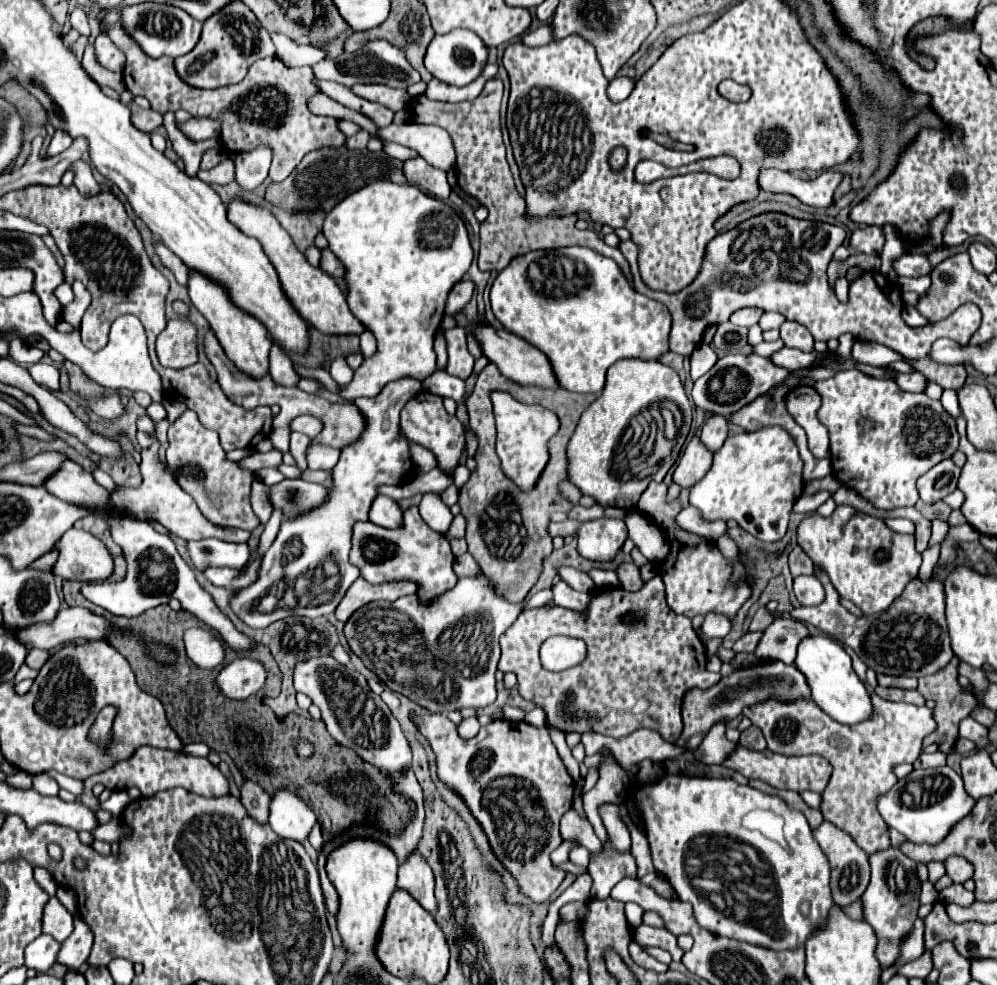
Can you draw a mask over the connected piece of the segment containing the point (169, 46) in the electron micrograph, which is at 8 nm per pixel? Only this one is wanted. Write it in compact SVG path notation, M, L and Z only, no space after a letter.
M138 3L134 7L122 7L120 23L148 57L186 55L194 49L202 31L202 23L196 23L196 19L192 19L186 11L180 11L178 7L168 7L166 3Z

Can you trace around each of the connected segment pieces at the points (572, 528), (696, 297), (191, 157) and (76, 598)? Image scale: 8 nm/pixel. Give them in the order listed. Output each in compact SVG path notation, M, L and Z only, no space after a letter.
M566 519L566 521L562 521L562 523L550 523L548 525L548 533L552 535L552 537L556 537L556 535L562 535L562 537L566 537L566 535L574 535L576 533L576 529L578 529L578 521L574 521L574 519Z
M768 211L742 221L738 227L726 233L716 235L706 247L700 275L696 275L696 279L678 293L662 293L644 287L638 271L640 247L636 247L636 243L622 241L620 251L630 263L636 291L668 307L672 315L670 351L674 353L688 357L702 343L704 329L728 321L732 311L740 307L764 307L764 311L778 311L788 321L798 321L806 325L816 341L828 341L842 333L852 333L858 341L882 343L900 353L916 371L924 373L930 381L936 381L944 389L948 387L958 391L966 381L964 365L940 365L930 361L930 345L940 337L948 337L960 345L968 345L968 339L980 327L980 309L972 303L964 303L964 307L956 309L944 321L924 327L908 327L900 317L902 295L898 285L894 281L888 281L878 271L868 271L858 277L849 287L848 303L842 305L836 299L834 291L828 287L826 267L832 259L832 253L838 245L844 243L844 239L844 227Z
M168 112L164 115L164 127L168 131L168 137L172 141L174 151L184 161L184 173L188 177L196 177L198 167L200 167L200 159L202 159L204 151L212 148L220 149L222 147L222 141L219 137L208 139L208 141L192 141L190 137L186 137L176 127L174 112Z
M64 581L64 601L66 601L70 607L72 607L72 605L82 605L82 607L94 611L96 615L100 615L100 607L88 603L88 601L84 599L84 595L80 595L80 587L82 587L82 583L78 583L78 581Z

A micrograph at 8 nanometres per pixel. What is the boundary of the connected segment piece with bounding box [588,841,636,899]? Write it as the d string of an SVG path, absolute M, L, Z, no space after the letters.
M610 841L604 843L604 851L598 855L592 855L588 873L594 879L590 897L604 899L608 897L612 885L616 885L622 877L636 877L636 863L630 853L614 853L610 849Z

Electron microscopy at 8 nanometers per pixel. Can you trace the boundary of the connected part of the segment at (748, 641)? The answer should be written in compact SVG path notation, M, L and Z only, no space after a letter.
M748 631L744 637L740 637L736 643L734 643L734 651L736 653L754 653L758 641L762 637L762 631Z

